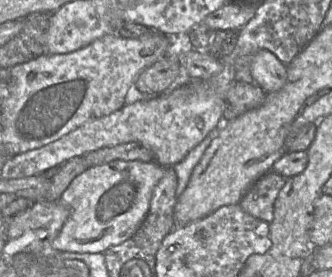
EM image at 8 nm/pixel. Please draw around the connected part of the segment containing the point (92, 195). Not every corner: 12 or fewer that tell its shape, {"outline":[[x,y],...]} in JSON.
{"outline":[[113,160],[77,175],[51,245],[104,253],[131,237],[164,173]]}

